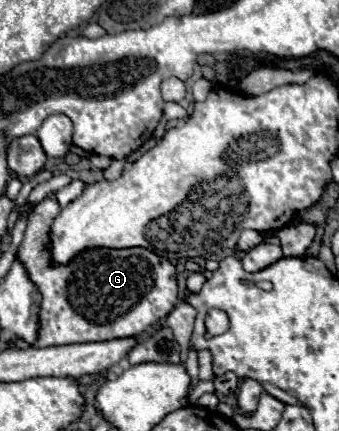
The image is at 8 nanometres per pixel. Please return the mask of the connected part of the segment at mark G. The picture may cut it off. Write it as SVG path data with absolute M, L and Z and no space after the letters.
M56 197L42 199L30 213L28 225L24 231L24 239L18 245L16 259L26 267L30 281L42 293L40 303L40 319L38 319L38 337L34 347L50 347L50 345L66 345L66 343L88 343L88 341L110 341L136 337L148 327L158 325L176 305L178 301L178 285L176 285L176 269L174 265L150 249L84 249L78 253L68 265L54 265L50 245L50 225L60 213L60 203Z

